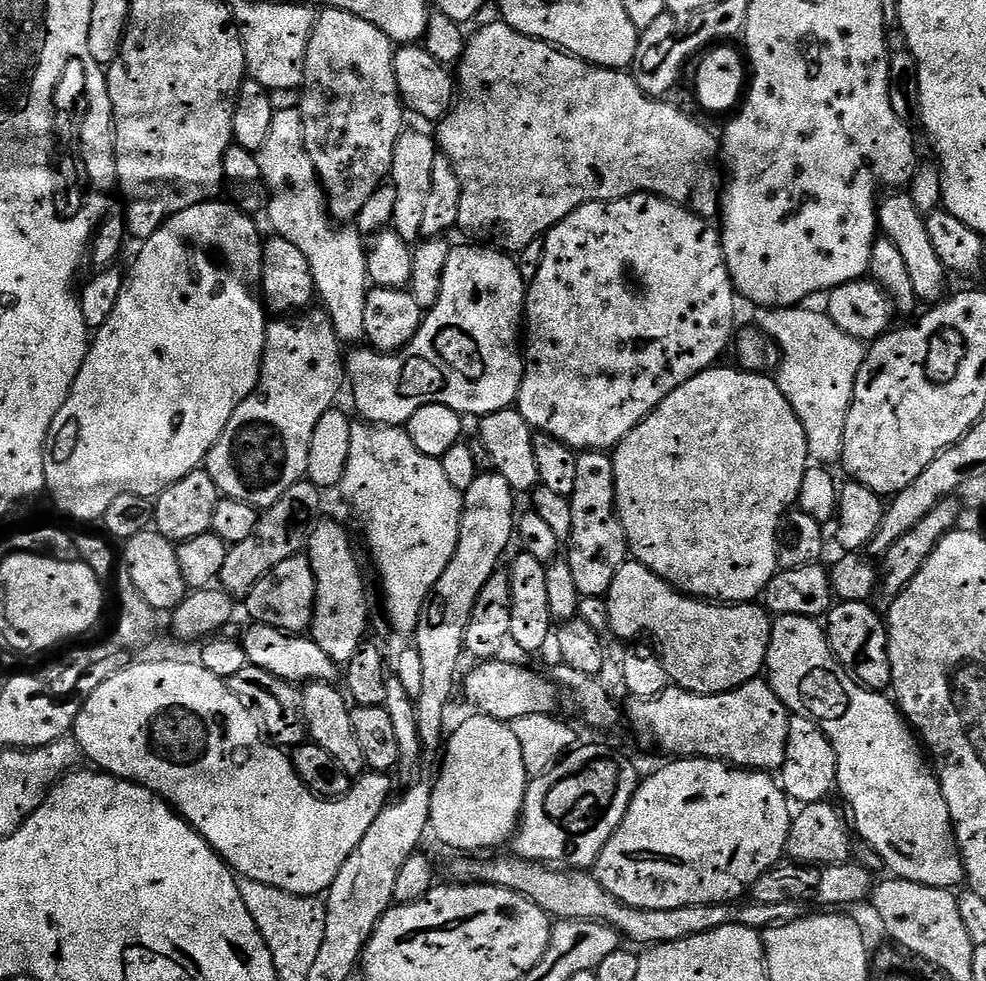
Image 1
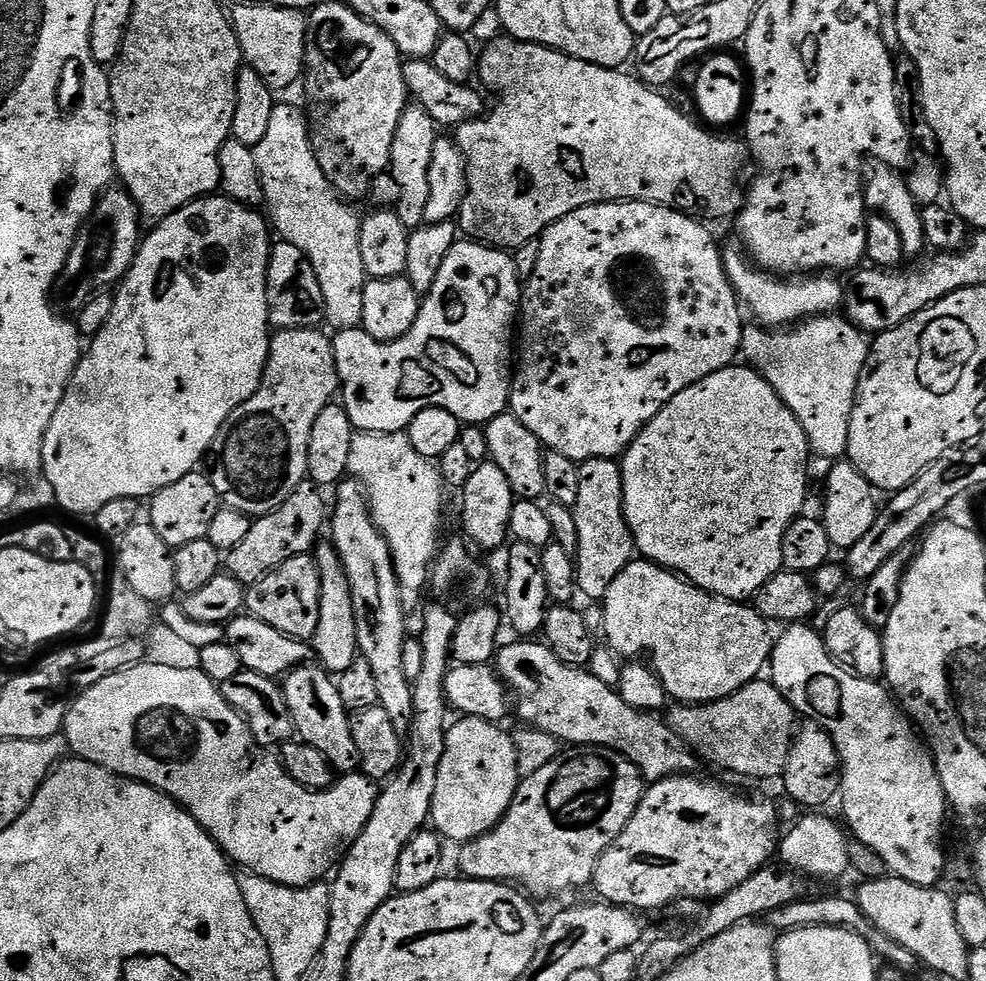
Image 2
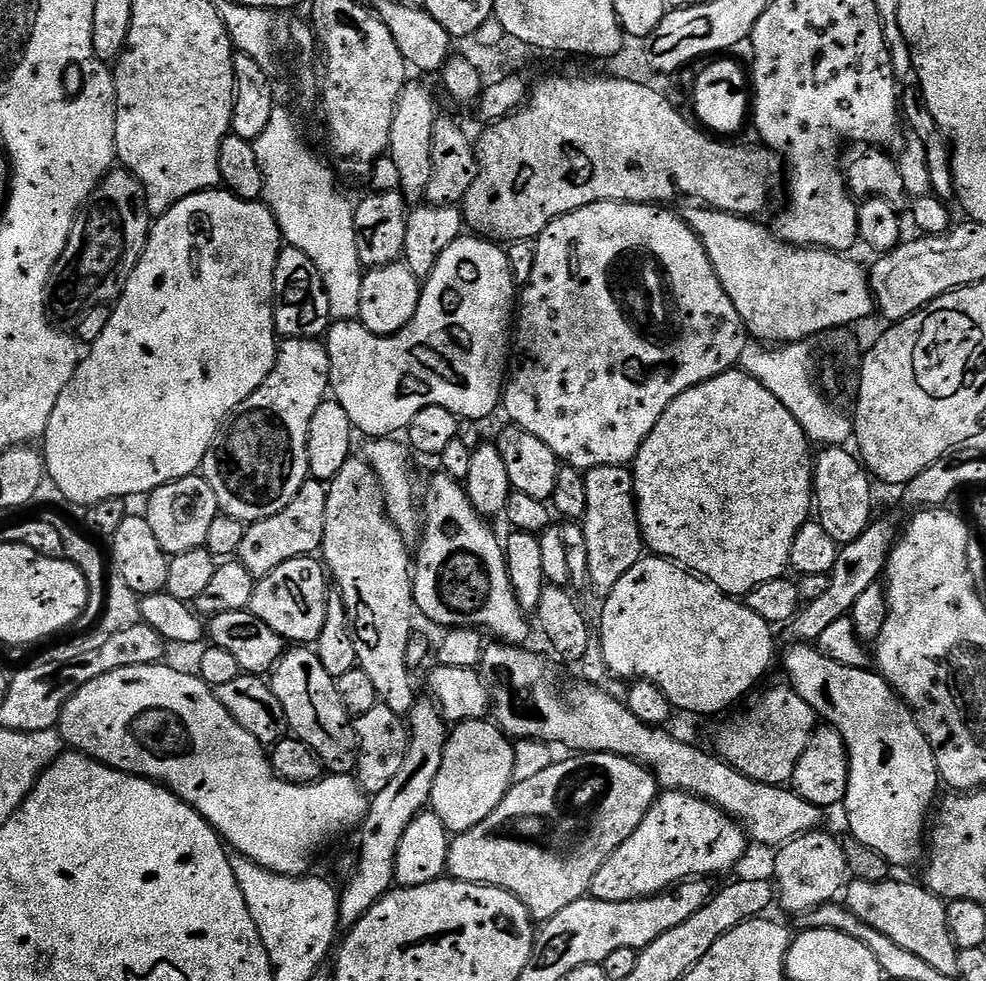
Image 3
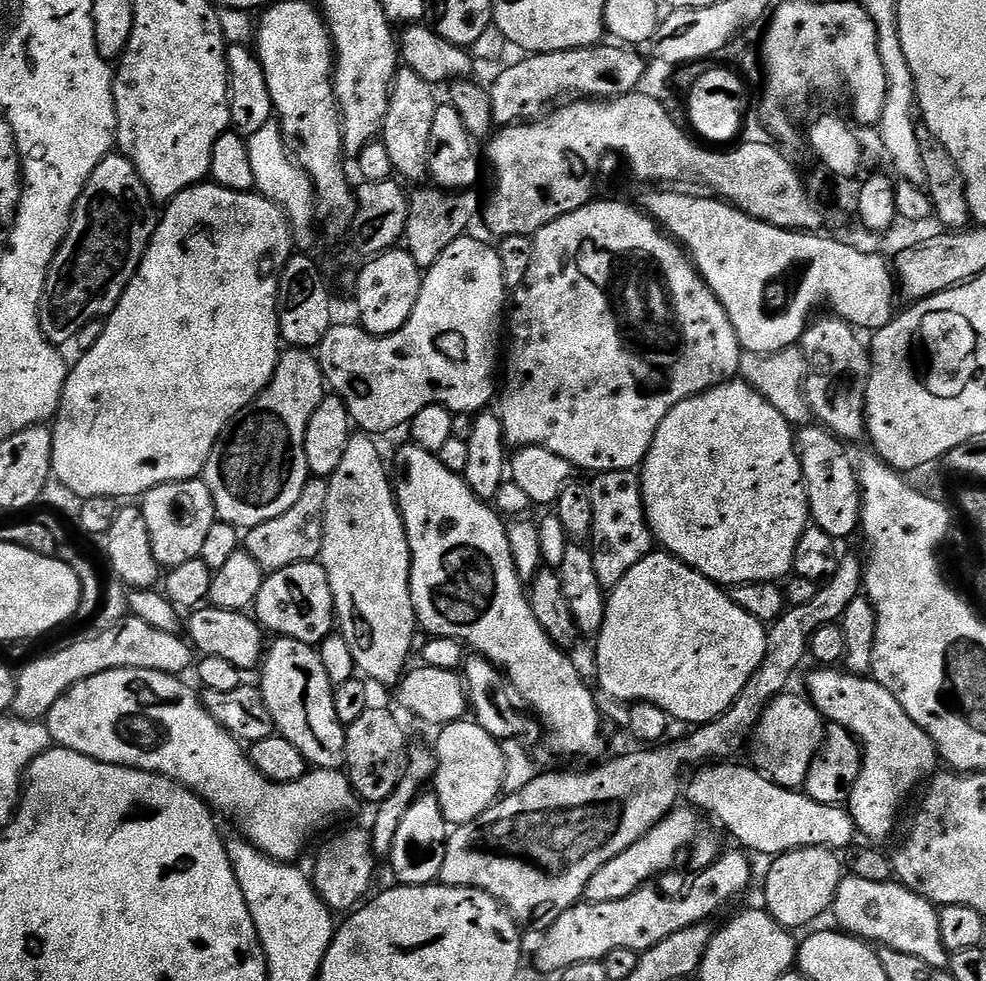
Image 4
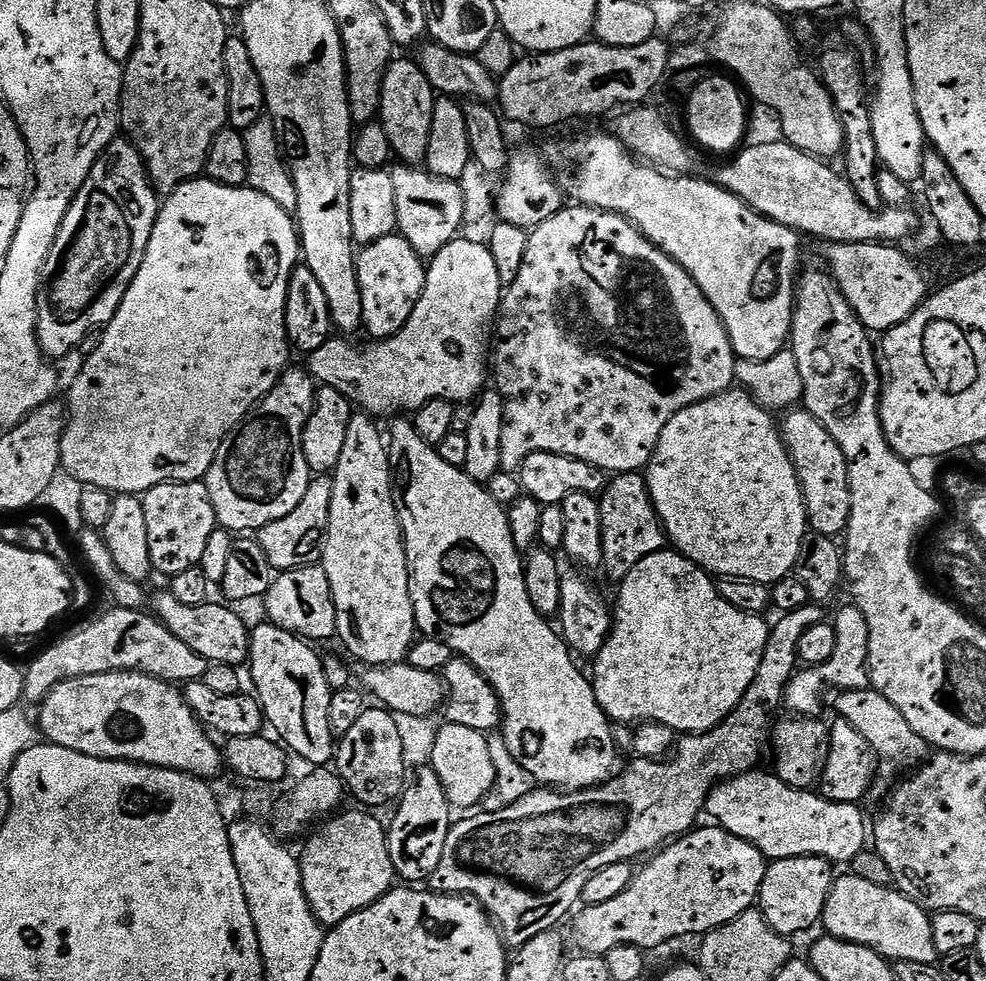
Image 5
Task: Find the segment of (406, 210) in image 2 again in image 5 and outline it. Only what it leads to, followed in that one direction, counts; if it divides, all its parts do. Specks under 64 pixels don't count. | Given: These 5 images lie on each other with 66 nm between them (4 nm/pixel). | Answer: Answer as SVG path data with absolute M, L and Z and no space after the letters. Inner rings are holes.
M393 59L388 65L382 82L382 98L378 122L386 130L393 153L401 156L403 163L416 166L428 159L430 146L430 122L434 122L434 106L438 93L432 89L426 74L422 74L419 63L415 59Z

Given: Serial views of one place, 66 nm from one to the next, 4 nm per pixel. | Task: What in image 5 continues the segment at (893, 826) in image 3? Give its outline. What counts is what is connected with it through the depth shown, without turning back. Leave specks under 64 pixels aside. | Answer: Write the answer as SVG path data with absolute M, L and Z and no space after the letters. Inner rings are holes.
M853 690L840 692L837 697L836 708L840 711L837 713L846 722L850 722L850 726L854 726L854 730L858 730L858 734L870 742L870 746L874 746L881 773L896 772L899 768L915 770L929 759L930 745L916 733L910 722L906 722L906 718L902 718L900 711L882 693L875 690Z

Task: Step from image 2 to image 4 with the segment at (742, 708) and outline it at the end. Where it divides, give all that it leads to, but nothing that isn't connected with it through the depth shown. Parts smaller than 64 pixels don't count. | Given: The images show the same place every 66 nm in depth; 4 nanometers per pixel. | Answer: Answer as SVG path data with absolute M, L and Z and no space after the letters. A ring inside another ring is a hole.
M795 691L783 692L774 697L760 716L750 737L750 752L756 771L763 772L778 786L793 790L803 789L810 766L824 744L826 721L824 715L803 695L795 696Z

